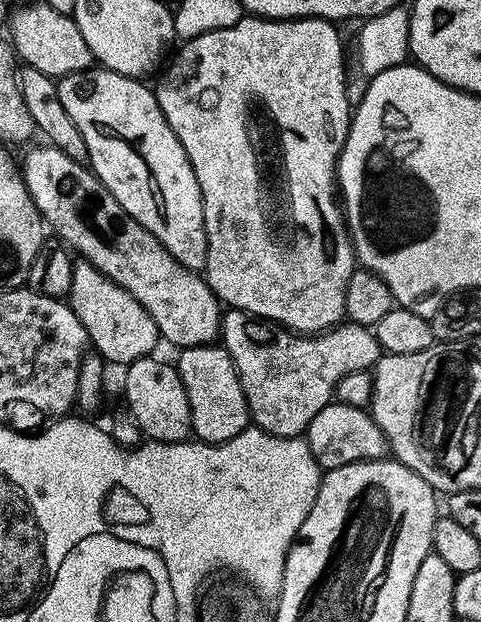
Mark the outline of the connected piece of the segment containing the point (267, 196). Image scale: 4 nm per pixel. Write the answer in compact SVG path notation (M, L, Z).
M241 17L237 23L226 29L214 29L210 33L202 33L198 37L187 40L184 48L172 59L168 72L160 79L160 84L155 84L154 90L156 100L178 141L182 141L182 149L186 149L186 157L190 157L190 165L194 169L194 177L198 177L198 185L202 189L202 205L204 206L204 224L206 225L206 241L208 242L208 262L206 264L206 282L208 287L216 294L221 304L229 308L245 311L250 316L265 321L271 321L281 328L292 333L320 333L325 329L332 329L345 318L346 312L346 289L350 285L352 272L357 270L358 255L354 250L354 239L350 234L346 222L346 216L338 202L338 164L340 162L340 150L344 148L344 142L348 136L348 125L350 122L350 107L348 111L348 75L344 72L344 39L335 22L330 19L265 19L263 17Z

